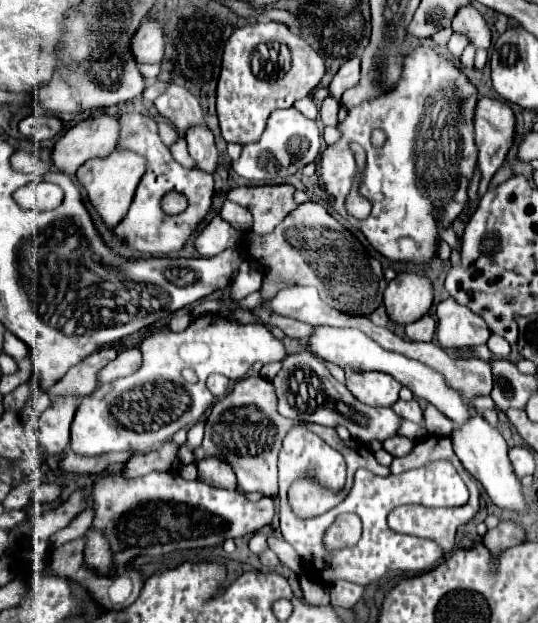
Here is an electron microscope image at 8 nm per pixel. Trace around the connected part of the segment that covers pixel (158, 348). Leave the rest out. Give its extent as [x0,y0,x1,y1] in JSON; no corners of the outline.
[70,315,286,455]

